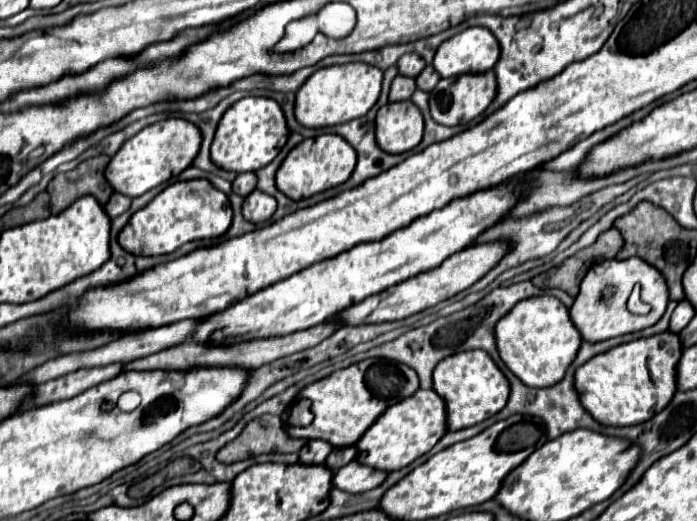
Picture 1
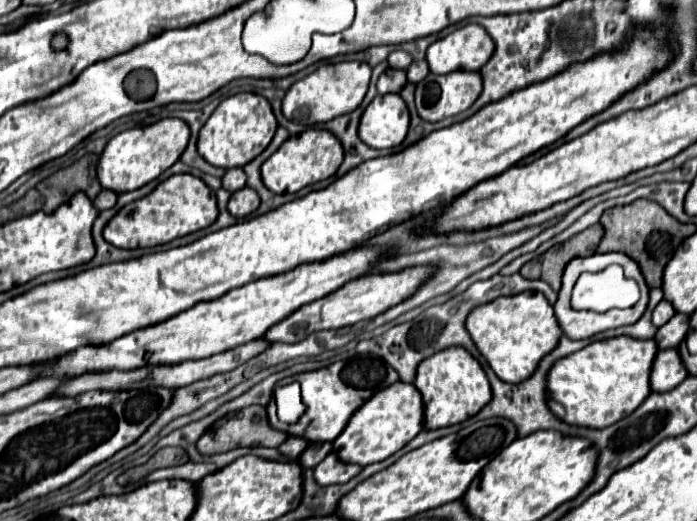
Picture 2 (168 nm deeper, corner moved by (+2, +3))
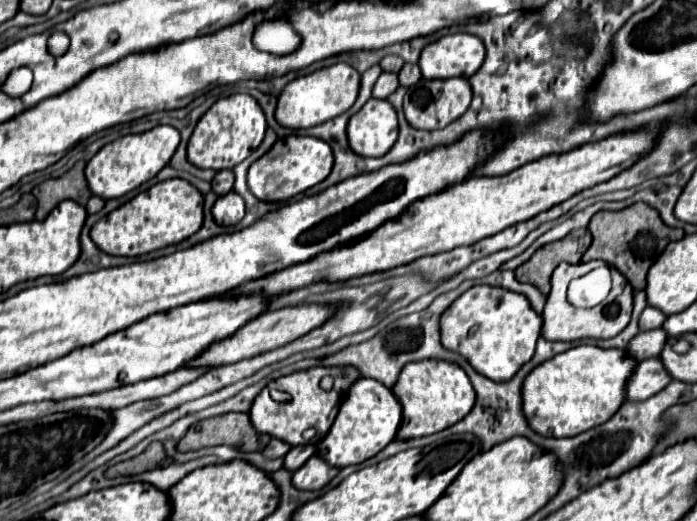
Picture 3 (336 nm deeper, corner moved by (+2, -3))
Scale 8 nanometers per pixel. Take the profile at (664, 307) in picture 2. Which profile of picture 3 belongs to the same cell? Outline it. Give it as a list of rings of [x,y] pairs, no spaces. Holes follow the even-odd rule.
[[[646,306],[644,312],[642,312],[640,318],[638,318],[638,328],[640,328],[640,330],[660,328],[662,322],[664,322],[664,318],[666,318],[666,316],[664,316],[660,310],[656,310],[656,308],[652,308],[652,306]]]

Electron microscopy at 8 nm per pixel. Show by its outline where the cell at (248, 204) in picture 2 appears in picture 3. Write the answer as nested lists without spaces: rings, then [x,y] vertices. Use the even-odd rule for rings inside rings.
[[[236,192],[218,196],[212,206],[212,216],[220,226],[234,226],[244,218],[244,200]]]

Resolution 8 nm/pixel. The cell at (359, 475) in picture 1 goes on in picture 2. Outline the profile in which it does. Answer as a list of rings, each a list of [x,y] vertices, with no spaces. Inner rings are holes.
[[[336,454],[326,456],[316,468],[314,468],[314,478],[320,486],[330,486],[330,484],[346,484],[350,482],[354,476],[358,476],[362,472],[360,466],[356,464],[346,464],[340,462],[340,458],[336,458]]]

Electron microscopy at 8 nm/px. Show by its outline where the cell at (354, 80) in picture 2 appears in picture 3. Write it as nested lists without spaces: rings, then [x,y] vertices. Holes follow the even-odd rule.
[[[344,62],[320,68],[306,76],[298,76],[292,82],[288,82],[278,96],[276,122],[280,126],[288,126],[288,128],[318,126],[326,120],[332,120],[332,118],[340,116],[342,112],[346,112],[354,104],[354,100],[358,96],[358,88],[360,88],[360,74]]]

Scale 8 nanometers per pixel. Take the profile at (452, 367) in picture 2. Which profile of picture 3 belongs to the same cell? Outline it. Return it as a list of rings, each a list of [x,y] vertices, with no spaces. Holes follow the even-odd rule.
[[[420,360],[410,362],[402,368],[396,384],[392,386],[394,396],[402,406],[402,422],[396,432],[396,438],[420,438],[436,434],[456,422],[460,422],[474,406],[476,392],[458,364],[442,360]]]

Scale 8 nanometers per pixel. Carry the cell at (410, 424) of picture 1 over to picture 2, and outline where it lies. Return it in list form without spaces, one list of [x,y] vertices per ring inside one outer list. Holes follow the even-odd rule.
[[[396,382],[380,392],[376,392],[356,414],[350,418],[344,432],[332,442],[332,452],[338,454],[342,462],[352,462],[358,466],[368,466],[382,462],[402,450],[410,440],[414,440],[424,430],[424,400],[414,384]]]

